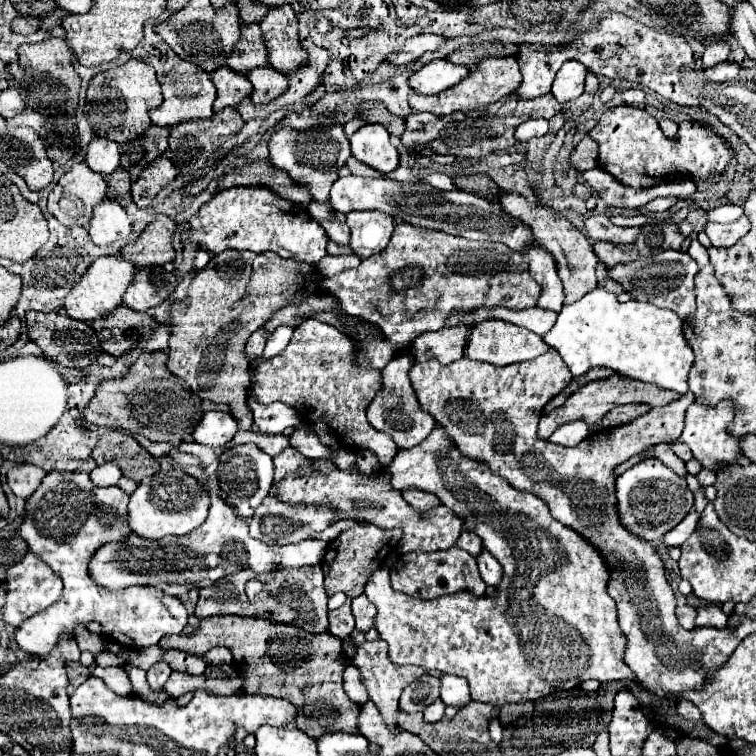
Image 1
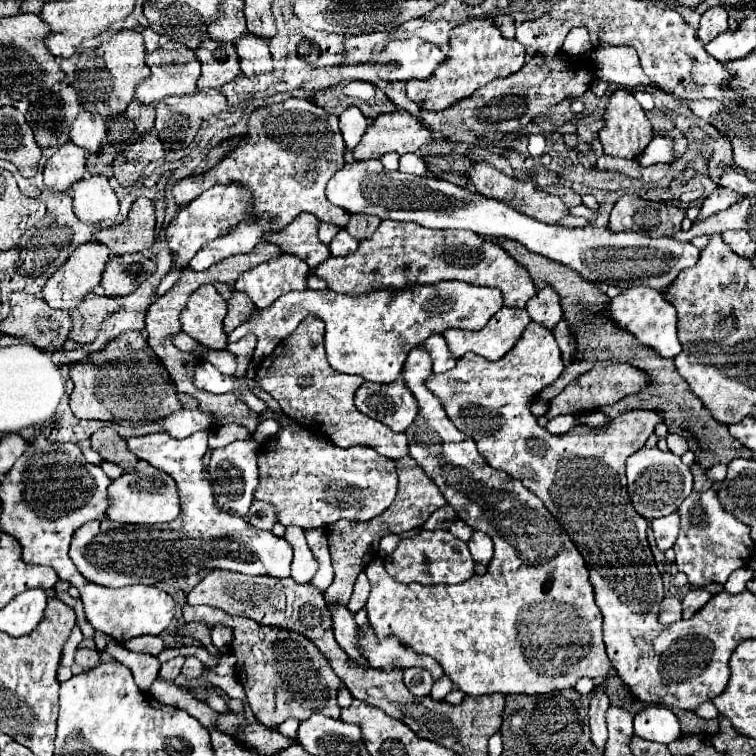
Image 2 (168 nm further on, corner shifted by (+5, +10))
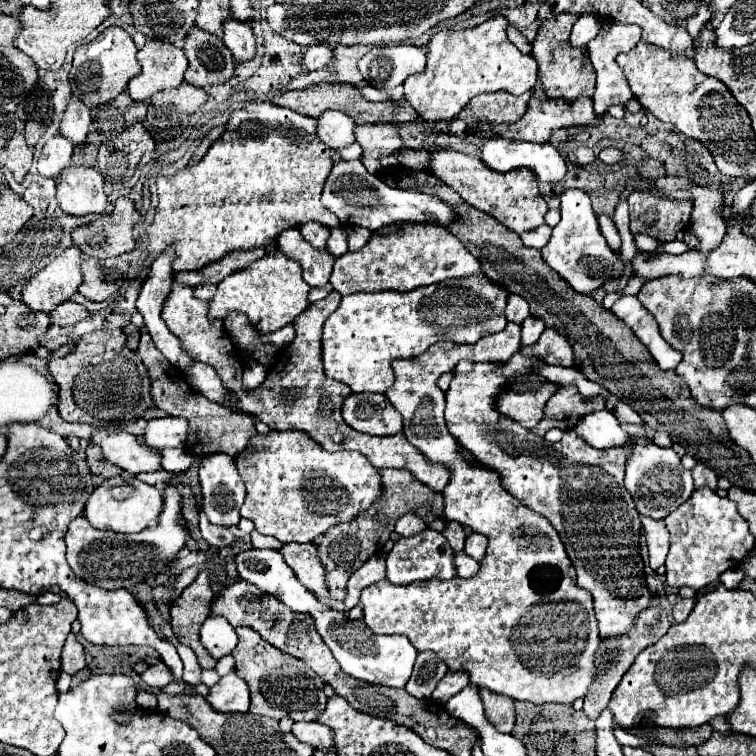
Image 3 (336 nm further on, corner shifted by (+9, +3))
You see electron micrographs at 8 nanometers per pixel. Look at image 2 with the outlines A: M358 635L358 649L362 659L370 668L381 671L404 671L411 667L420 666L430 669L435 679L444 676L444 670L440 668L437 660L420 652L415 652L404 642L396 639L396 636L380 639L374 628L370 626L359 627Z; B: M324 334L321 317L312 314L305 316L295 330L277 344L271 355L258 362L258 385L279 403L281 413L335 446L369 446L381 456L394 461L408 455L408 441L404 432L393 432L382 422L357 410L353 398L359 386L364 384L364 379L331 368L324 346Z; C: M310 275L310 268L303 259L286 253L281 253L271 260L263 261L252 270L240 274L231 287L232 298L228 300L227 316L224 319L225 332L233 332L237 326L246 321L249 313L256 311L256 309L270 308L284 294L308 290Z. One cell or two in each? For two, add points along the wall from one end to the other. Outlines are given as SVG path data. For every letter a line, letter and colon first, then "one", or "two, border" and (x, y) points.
A: one
B: one
C: two, border (232, 290), (242, 291), (256, 308)

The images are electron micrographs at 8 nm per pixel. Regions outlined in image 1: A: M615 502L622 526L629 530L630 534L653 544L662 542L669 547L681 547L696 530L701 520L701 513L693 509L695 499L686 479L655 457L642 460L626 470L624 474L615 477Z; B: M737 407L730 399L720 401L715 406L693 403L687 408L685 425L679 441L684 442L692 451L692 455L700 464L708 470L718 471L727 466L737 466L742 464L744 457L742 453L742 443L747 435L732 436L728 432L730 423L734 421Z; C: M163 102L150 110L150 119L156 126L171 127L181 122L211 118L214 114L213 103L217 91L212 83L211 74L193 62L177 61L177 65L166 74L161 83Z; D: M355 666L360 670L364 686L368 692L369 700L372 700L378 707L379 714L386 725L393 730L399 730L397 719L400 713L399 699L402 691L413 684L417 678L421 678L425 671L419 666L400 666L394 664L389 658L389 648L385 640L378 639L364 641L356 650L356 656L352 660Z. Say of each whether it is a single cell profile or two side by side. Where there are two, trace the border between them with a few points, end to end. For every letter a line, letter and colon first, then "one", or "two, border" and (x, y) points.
A: two, border (692, 509), (662, 537), (662, 541)
B: one
C: one
D: one

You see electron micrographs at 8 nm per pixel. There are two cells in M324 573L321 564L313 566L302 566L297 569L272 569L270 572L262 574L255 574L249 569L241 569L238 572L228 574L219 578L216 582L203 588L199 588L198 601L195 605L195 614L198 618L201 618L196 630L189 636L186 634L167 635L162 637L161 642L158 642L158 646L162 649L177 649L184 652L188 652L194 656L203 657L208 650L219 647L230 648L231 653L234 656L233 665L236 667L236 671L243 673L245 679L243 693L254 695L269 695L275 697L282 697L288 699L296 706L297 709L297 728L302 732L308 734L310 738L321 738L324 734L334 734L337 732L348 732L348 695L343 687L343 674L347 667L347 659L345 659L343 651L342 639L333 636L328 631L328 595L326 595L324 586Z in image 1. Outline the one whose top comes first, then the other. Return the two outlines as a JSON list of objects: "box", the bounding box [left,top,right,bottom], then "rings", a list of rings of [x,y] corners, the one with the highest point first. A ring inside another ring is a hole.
[{"box":[195,564,329,634],"rings":[[[321,564],[297,569],[277,568],[262,574],[241,569],[219,578],[210,586],[199,588],[200,598],[195,605],[195,614],[201,619],[216,615],[260,617],[271,622],[296,625],[313,634],[326,633],[329,610],[323,582]]]},{"box":[157,615,348,739],"rings":[[[216,615],[201,619],[196,630],[189,636],[181,633],[167,635],[162,637],[157,645],[162,649],[182,650],[199,657],[203,657],[208,650],[216,646],[230,648],[234,656],[235,670],[243,673],[245,679],[243,693],[288,699],[297,709],[297,728],[310,738],[318,739],[324,734],[348,732],[348,695],[343,687],[347,659],[342,648],[342,639],[333,636],[329,631],[313,634],[296,625],[271,622],[260,617]]]}]

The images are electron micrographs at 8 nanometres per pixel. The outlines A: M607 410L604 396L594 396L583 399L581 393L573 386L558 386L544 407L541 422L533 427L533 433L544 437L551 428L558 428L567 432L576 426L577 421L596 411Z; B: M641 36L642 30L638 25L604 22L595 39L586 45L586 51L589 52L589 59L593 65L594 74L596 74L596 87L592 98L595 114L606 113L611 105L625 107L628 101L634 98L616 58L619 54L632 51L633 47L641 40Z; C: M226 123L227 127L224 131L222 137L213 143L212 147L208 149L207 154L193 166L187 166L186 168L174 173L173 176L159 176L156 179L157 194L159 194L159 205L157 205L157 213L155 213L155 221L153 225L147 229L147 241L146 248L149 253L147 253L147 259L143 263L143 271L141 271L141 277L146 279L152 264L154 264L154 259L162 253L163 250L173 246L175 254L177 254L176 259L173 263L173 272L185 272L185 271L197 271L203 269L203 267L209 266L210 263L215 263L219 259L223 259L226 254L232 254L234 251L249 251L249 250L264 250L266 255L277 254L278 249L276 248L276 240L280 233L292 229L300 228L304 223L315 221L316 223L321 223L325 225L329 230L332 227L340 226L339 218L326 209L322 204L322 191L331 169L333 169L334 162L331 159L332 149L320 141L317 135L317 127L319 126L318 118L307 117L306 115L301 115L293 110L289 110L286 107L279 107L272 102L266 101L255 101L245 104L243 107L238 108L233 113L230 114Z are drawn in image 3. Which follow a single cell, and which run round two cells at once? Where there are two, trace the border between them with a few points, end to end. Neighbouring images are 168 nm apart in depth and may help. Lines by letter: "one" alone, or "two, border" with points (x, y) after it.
A: one
B: one
C: one

